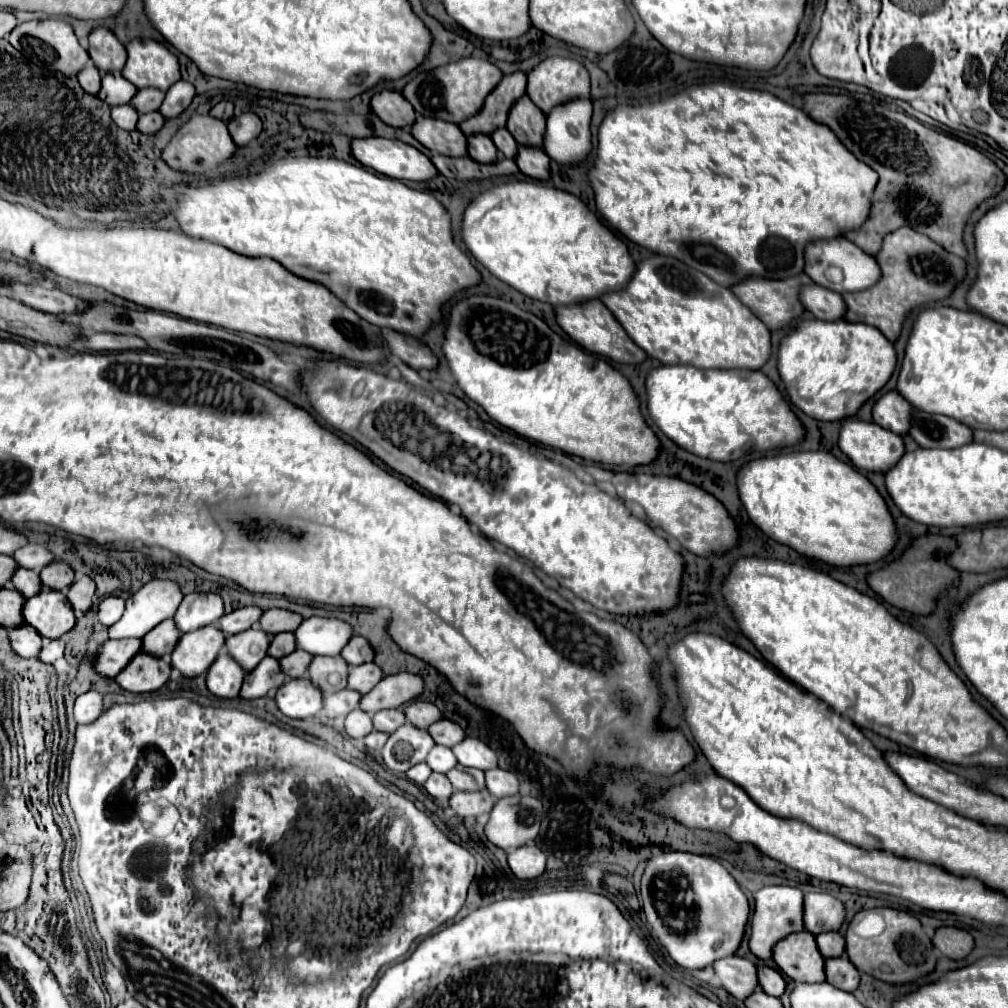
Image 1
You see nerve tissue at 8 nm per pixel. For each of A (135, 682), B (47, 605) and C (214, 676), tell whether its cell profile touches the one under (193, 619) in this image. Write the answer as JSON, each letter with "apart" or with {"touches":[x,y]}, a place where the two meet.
{"A":"apart","B":"apart","C":"apart"}

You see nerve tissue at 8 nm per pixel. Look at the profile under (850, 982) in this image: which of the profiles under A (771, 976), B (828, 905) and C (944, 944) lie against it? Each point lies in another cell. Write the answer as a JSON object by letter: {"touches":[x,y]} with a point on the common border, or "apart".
{"A":"apart","B":"apart","C":"apart"}

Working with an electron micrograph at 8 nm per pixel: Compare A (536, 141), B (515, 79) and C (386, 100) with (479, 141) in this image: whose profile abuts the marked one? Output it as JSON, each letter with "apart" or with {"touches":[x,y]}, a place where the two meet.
{"A":"apart","B":{"touches":[480,133]},"C":"apart"}

